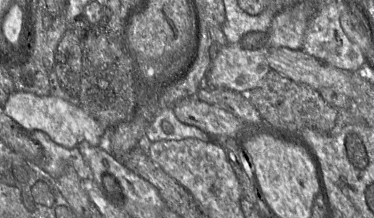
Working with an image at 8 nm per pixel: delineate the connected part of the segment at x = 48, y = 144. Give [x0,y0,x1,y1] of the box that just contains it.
[27,130,92,180]

